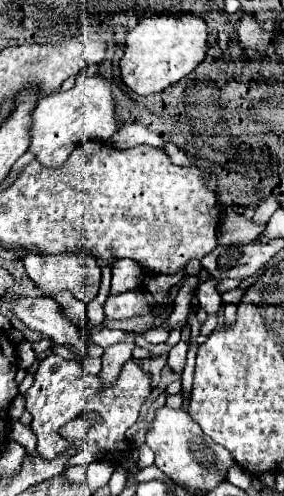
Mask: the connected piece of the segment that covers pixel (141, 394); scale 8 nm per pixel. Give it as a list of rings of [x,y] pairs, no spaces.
[[[49,354],[45,360],[39,362],[35,382],[25,394],[27,412],[33,416],[31,430],[37,436],[37,454],[43,460],[53,460],[53,458],[65,454],[71,448],[71,444],[69,444],[69,440],[61,438],[59,430],[67,422],[75,420],[77,416],[85,414],[85,412],[93,412],[97,416],[97,422],[91,426],[89,434],[83,440],[75,442],[75,446],[83,448],[85,452],[99,454],[101,458],[109,456],[115,462],[121,462],[121,458],[133,450],[133,444],[125,436],[125,432],[139,418],[139,410],[149,394],[151,394],[149,376],[133,360],[125,362],[119,372],[119,378],[105,388],[101,384],[99,376],[89,376],[83,370],[81,362],[63,360],[57,354]]]

